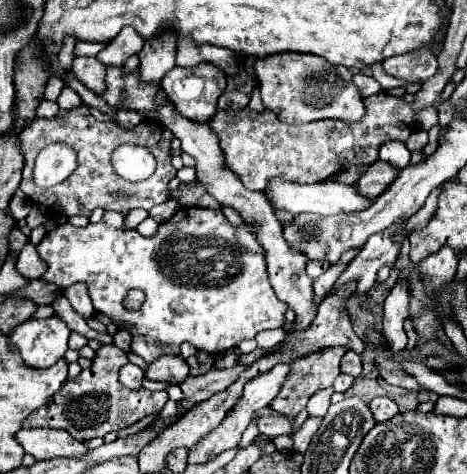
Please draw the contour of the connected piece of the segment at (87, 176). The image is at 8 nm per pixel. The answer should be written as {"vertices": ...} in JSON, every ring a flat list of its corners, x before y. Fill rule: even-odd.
{"vertices":[[80,104,76,108,70,108,70,110,60,110,56,118,36,120,34,124,26,126,18,134,18,146,24,154,24,170,22,170,20,190,36,206,42,206,42,208,46,208,54,214,60,214,60,216,86,216,86,218,90,218,90,214,96,208,118,210,122,214,128,214,128,210,132,210,132,208,150,210,152,206,168,200,168,182,176,176,176,170,170,164,170,158,172,158,170,156,170,140,172,140,172,134,158,122,144,120,142,124,136,126,136,130,124,130,116,122,94,120,90,116,90,108,86,104],[52,142,64,142,64,144,72,146,78,154,78,168,64,182,60,182,52,188,40,188,32,180,34,160,36,160,38,152],[124,142,146,146,152,154,156,154,158,168,148,180,128,182,114,172,110,158,112,158,112,152]]}

